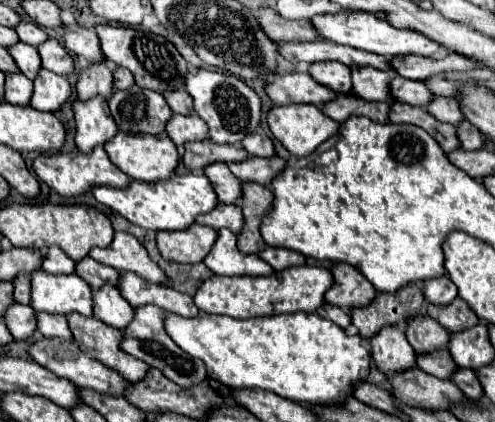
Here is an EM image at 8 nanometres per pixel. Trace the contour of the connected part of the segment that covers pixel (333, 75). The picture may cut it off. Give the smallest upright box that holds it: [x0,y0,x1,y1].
[308,61,352,93]

